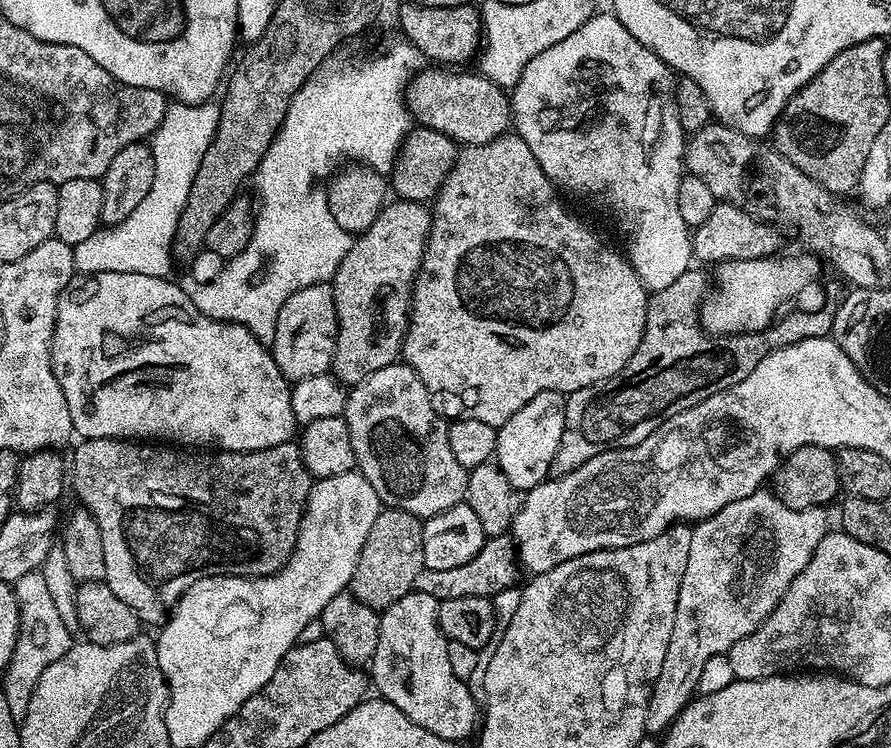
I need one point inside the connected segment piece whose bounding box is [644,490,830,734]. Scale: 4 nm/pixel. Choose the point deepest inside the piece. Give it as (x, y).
(741, 561)

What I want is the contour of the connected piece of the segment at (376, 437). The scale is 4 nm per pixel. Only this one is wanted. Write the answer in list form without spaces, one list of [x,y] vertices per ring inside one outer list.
[[[406,363],[382,366],[361,384],[347,393],[344,402],[344,421],[350,430],[350,443],[354,445],[356,468],[374,486],[381,505],[406,510],[410,514],[427,518],[464,500],[469,469],[458,466],[450,450],[449,421],[438,411],[430,393],[420,384],[418,374]]]

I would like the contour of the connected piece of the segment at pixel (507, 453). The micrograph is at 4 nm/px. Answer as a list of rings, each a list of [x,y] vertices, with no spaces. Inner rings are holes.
[[[562,392],[534,394],[534,398],[530,398],[530,402],[526,402],[518,414],[514,414],[514,418],[496,429],[494,463],[502,470],[502,474],[506,474],[513,490],[525,493],[549,479],[554,454],[558,454],[558,442],[562,442],[564,433],[565,399],[565,393]]]

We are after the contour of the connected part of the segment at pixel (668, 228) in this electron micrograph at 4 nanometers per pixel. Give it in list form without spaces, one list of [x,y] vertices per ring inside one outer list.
[[[597,11],[574,34],[569,34],[562,38],[562,42],[554,42],[550,50],[542,50],[538,58],[530,58],[526,62],[526,70],[518,78],[518,82],[510,89],[510,103],[512,106],[512,118],[514,121],[515,135],[530,146],[530,151],[534,158],[538,158],[538,166],[550,178],[557,189],[573,192],[576,196],[581,196],[584,200],[589,200],[596,208],[601,208],[610,219],[616,223],[616,228],[620,231],[622,248],[626,253],[629,248],[672,248],[672,240],[664,236],[664,232],[690,232],[686,222],[682,222],[682,213],[678,210],[678,182],[686,174],[684,167],[684,147],[686,144],[686,133],[680,121],[676,119],[676,109],[678,107],[678,76],[668,67],[654,50],[642,46],[626,26],[611,11]]]

